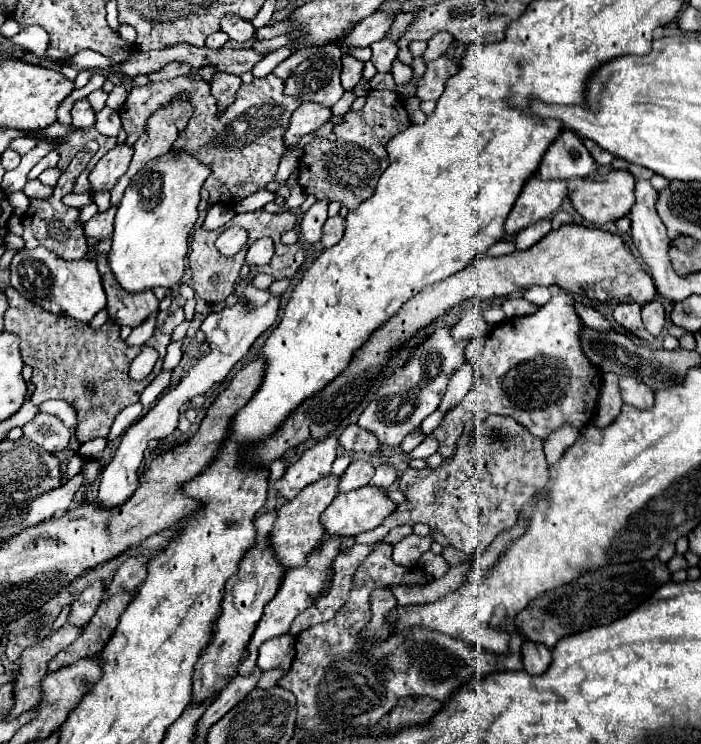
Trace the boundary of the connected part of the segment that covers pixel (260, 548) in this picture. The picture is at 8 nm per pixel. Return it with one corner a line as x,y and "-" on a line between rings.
257,540
253,548
243,556
239,572
225,586
221,616
215,624
213,638
209,646
203,650
199,662
195,664
191,704
203,704
215,698
227,686
227,682
231,682
237,676
237,666
243,660
247,640
251,638
251,632
255,632
255,626
259,622
259,616
263,614
265,604
271,600
271,596
275,596
279,588
279,576
283,576
283,572
285,570
281,570
279,564
271,560
271,552
267,552
267,540

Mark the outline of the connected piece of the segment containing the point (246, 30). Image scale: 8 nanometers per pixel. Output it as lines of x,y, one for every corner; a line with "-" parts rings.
227,14
221,18
221,30
225,34
229,34
229,38
235,42
245,42
255,34
253,24
249,20
235,16
235,14

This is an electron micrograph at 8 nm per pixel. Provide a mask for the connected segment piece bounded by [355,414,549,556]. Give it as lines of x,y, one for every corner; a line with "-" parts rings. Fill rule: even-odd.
487,416
481,422
469,422
463,428
463,434
457,440
455,454
447,458
439,468
423,468
413,470
407,468
399,476
399,490
405,494
405,502
397,504
393,514
389,514
383,524
379,524
371,532
361,532
355,536
357,544
375,544
387,536
387,532
399,524
417,524
423,522
429,528
441,532
451,546
457,550
463,550
469,556
481,554
487,550
487,546
495,540
495,536
507,528
511,528
517,522
517,516
521,508
529,502
529,498
545,488
549,478
545,452
543,452
543,440
533,436
525,426
515,422
511,416

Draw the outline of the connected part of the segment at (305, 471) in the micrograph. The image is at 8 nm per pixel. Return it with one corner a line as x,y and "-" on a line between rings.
325,438
311,446
309,450
305,450
301,458
285,470
279,492
287,500
293,500
307,484
327,476
333,460
337,458
337,446
339,446
337,438

